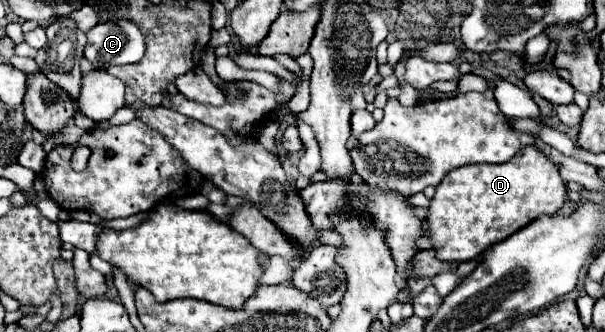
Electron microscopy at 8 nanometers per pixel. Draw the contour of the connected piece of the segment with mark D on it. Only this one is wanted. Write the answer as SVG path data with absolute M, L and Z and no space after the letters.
M526 147L518 151L510 161L498 165L466 165L450 171L446 179L436 187L426 211L428 237L432 249L440 261L470 261L478 259L490 245L504 241L512 233L530 225L540 215L556 215L566 201L566 187L558 173L558 167L548 161L536 147Z

